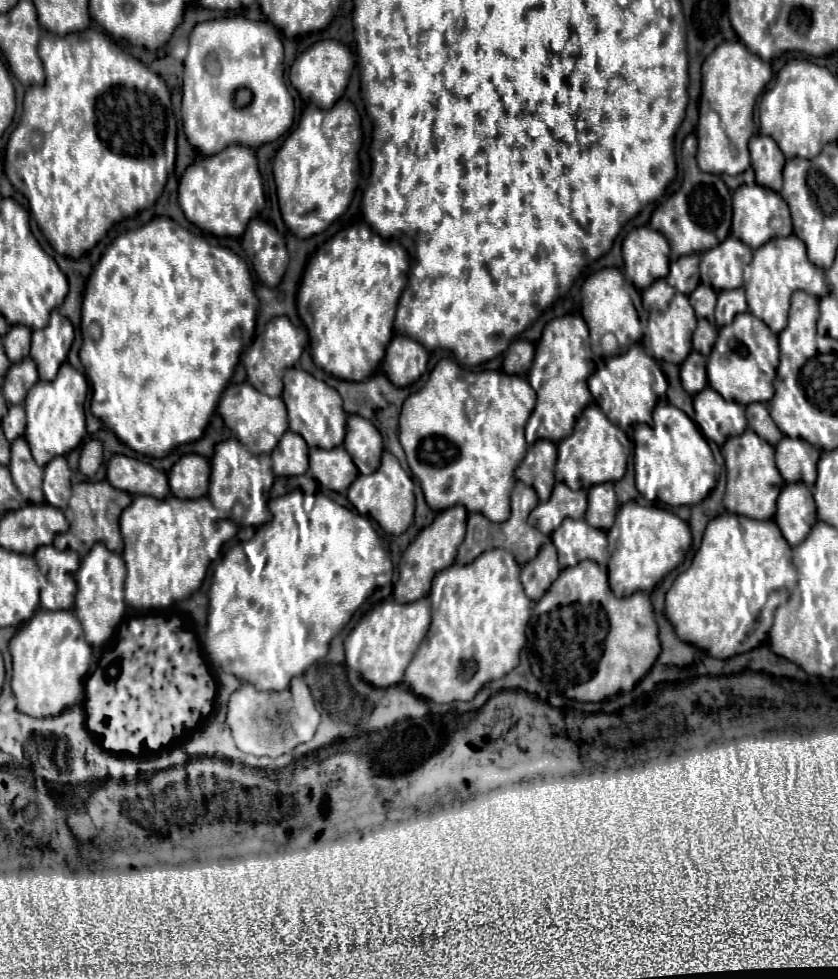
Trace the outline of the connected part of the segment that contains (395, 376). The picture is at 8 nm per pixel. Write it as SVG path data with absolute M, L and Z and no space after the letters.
M395 336L383 360L383 370L395 386L413 384L427 368L427 350L409 336Z

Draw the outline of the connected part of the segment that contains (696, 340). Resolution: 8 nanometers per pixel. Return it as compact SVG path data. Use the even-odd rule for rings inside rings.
M699 320L697 328L693 332L693 348L697 352L701 352L703 356L709 356L715 338L717 338L717 328L713 324L709 324L707 320Z

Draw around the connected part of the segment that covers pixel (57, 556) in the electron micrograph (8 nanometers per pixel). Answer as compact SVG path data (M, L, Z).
M53 546L37 548L35 562L45 574L49 586L41 590L41 608L71 610L75 596L75 580L71 574L79 568L79 554L73 550L57 550Z

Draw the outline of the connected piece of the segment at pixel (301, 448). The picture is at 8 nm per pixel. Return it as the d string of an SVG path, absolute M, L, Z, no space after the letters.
M287 430L271 452L275 476L299 476L307 470L307 444L301 436Z

